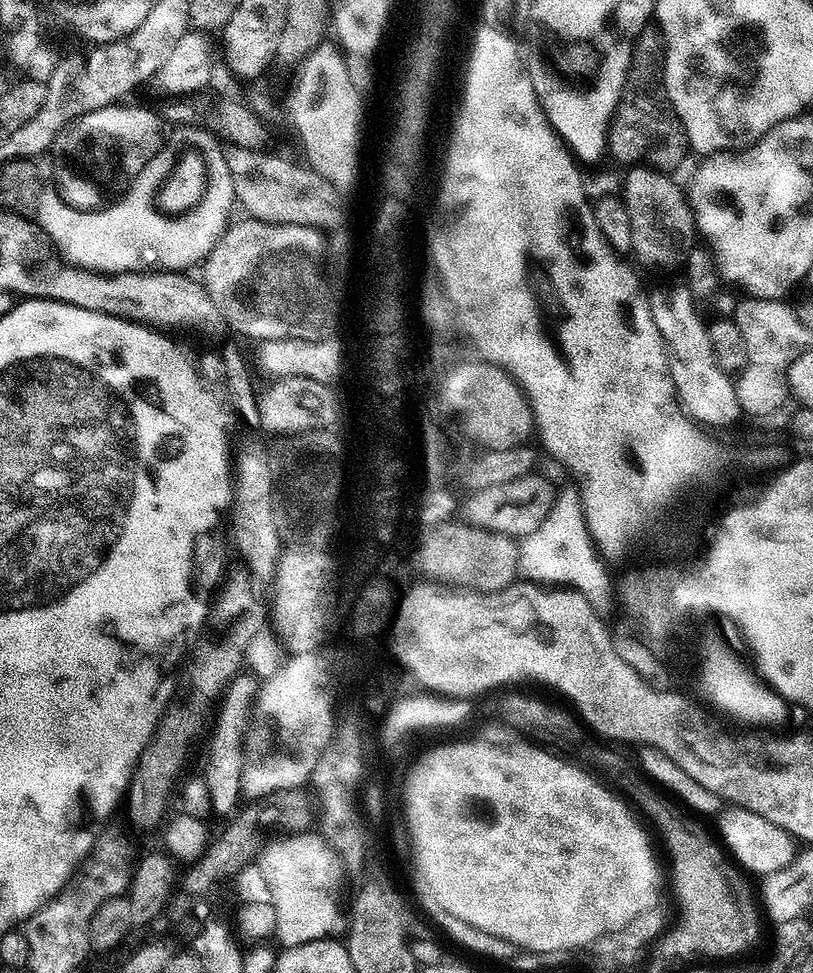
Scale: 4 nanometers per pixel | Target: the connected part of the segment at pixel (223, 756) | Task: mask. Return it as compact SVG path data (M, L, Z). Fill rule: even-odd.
M238 674L232 683L224 689L220 704L220 713L216 716L216 729L212 732L212 741L208 744L208 765L202 772L202 778L210 790L215 811L224 812L236 804L236 796L240 792L240 766L242 763L242 733L244 728L244 704L253 703L258 680L255 675Z

